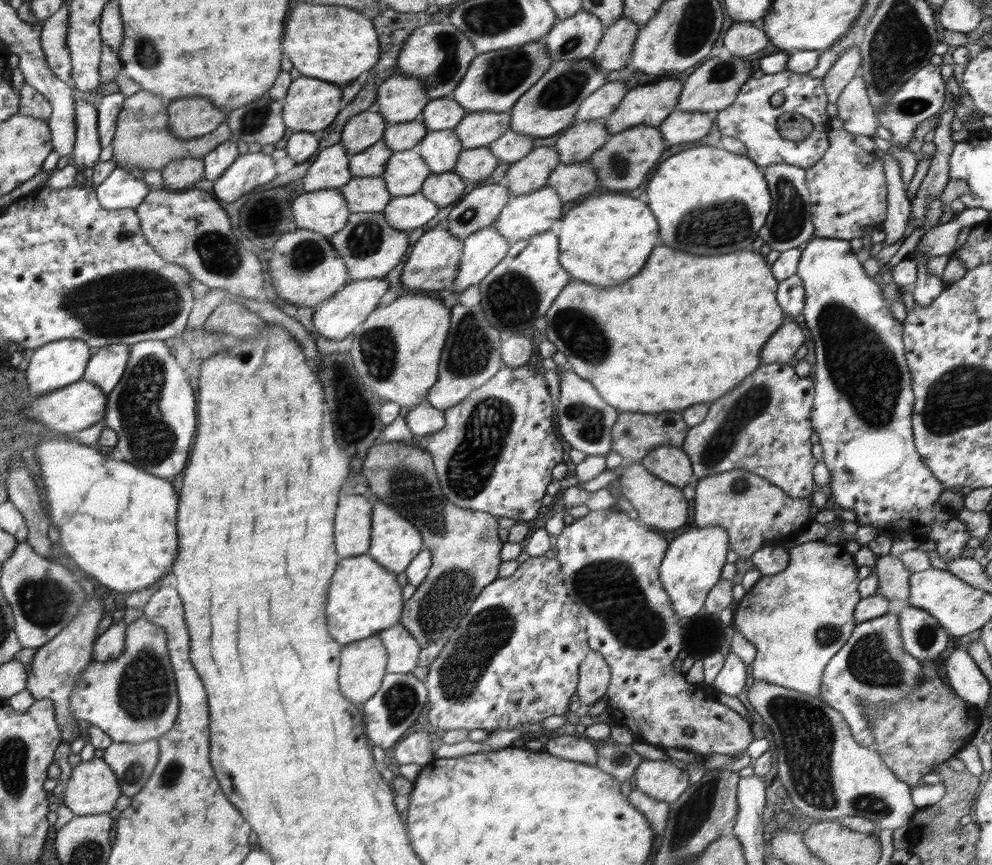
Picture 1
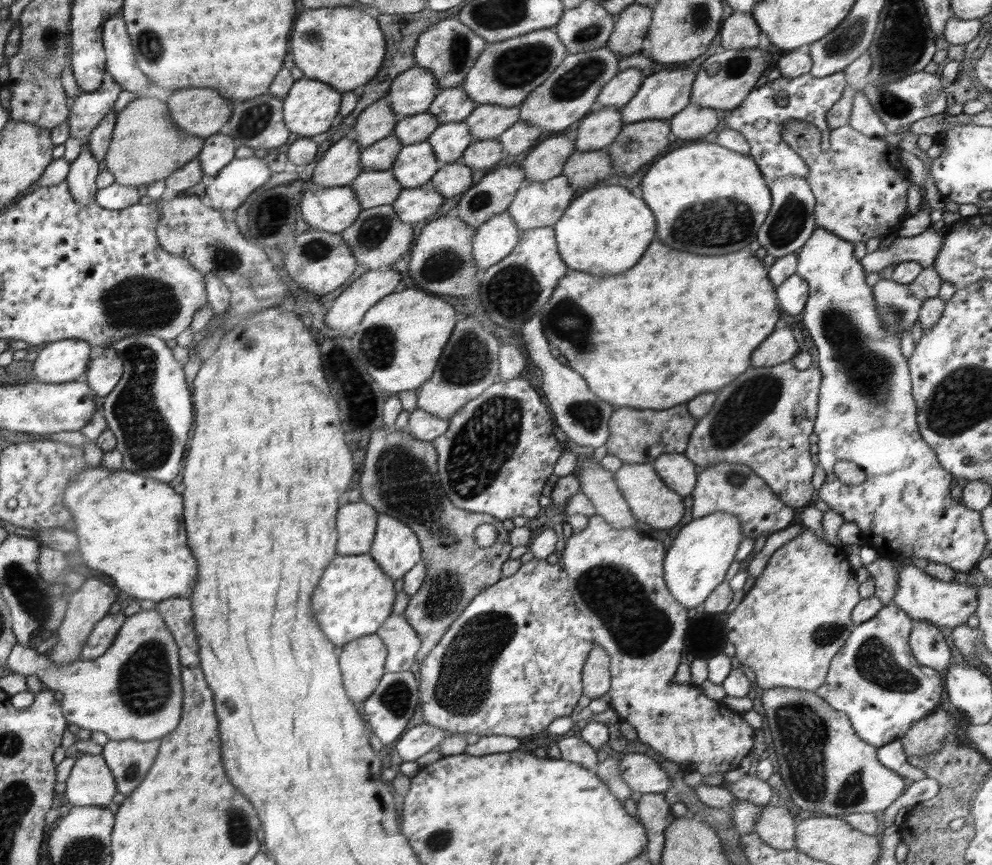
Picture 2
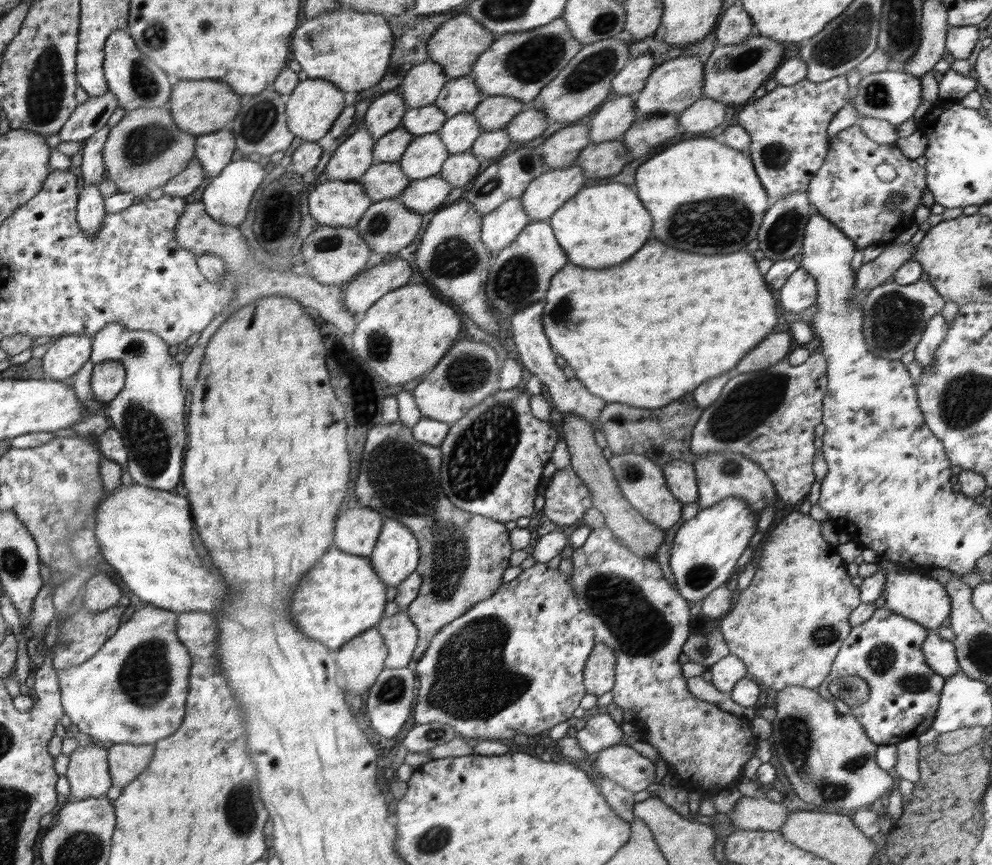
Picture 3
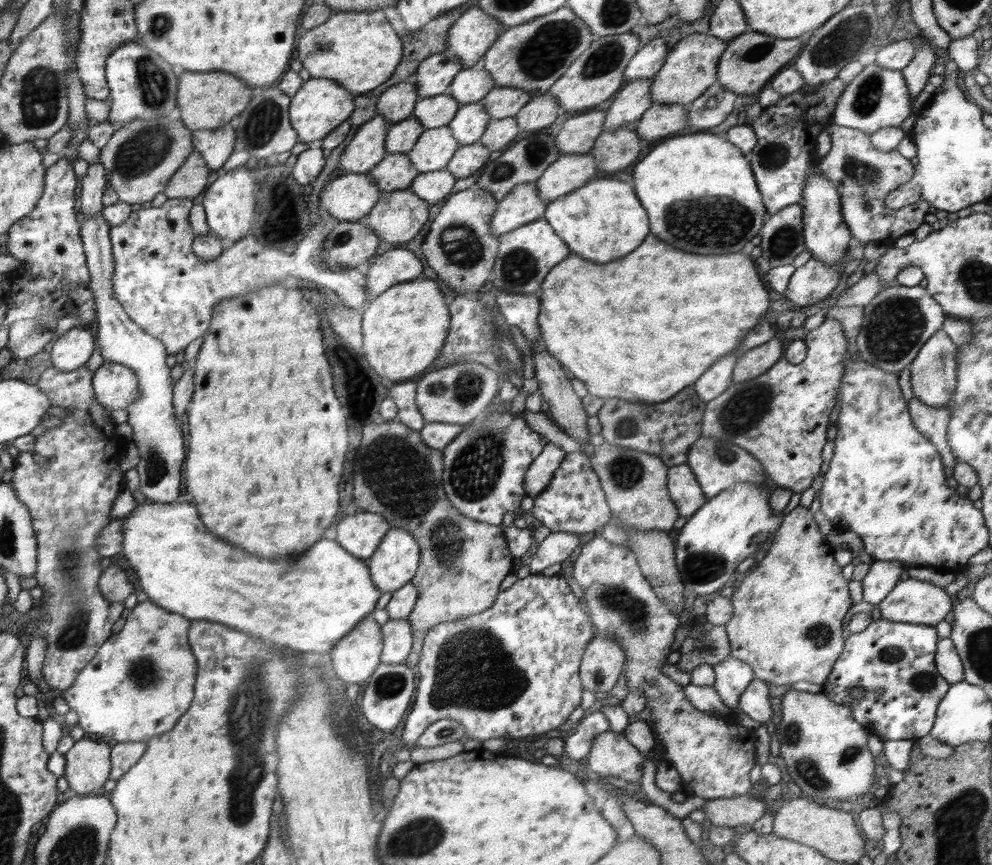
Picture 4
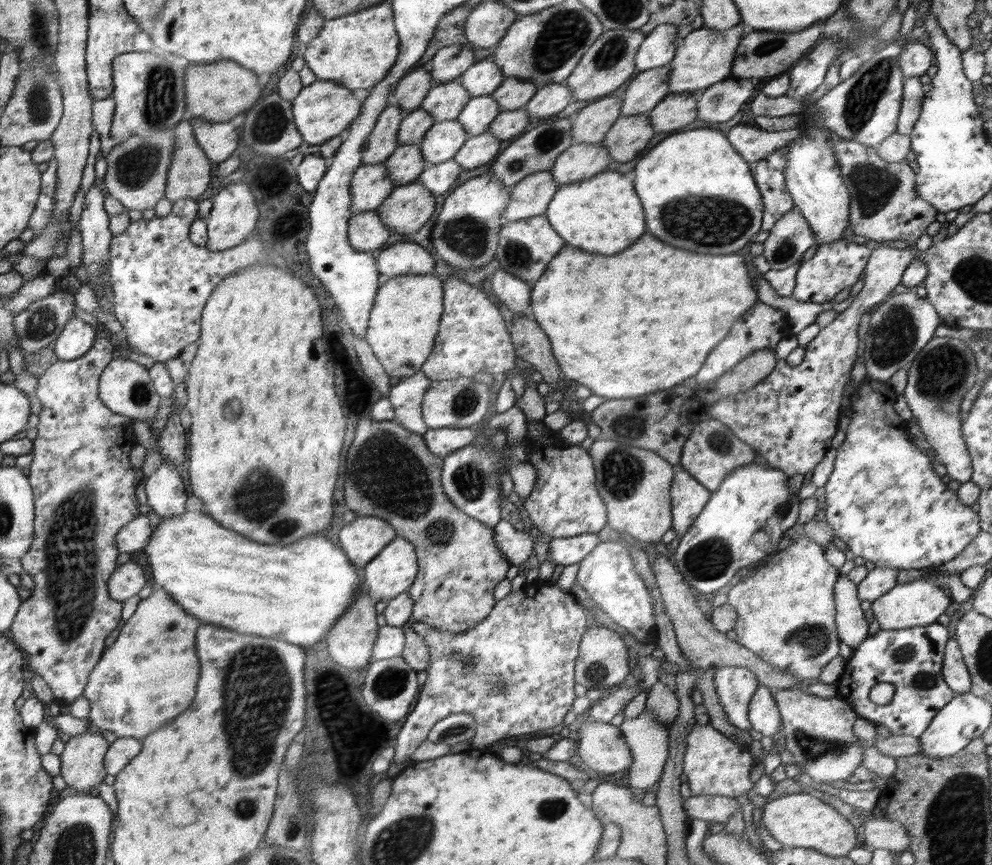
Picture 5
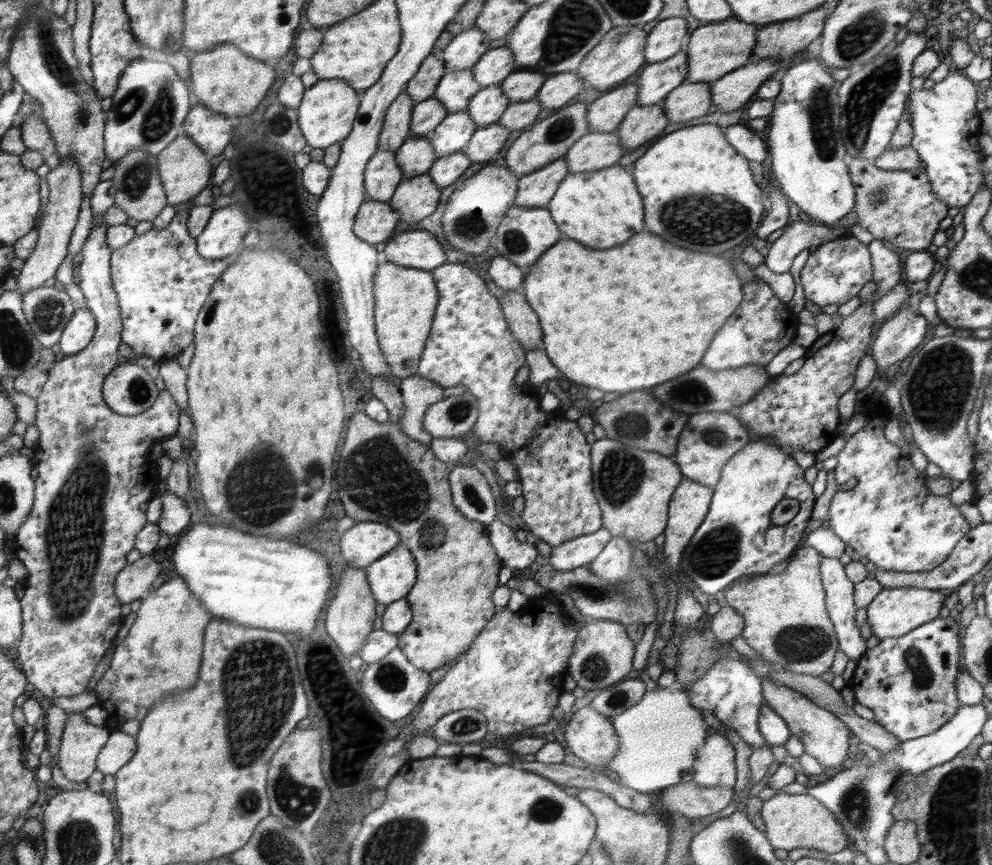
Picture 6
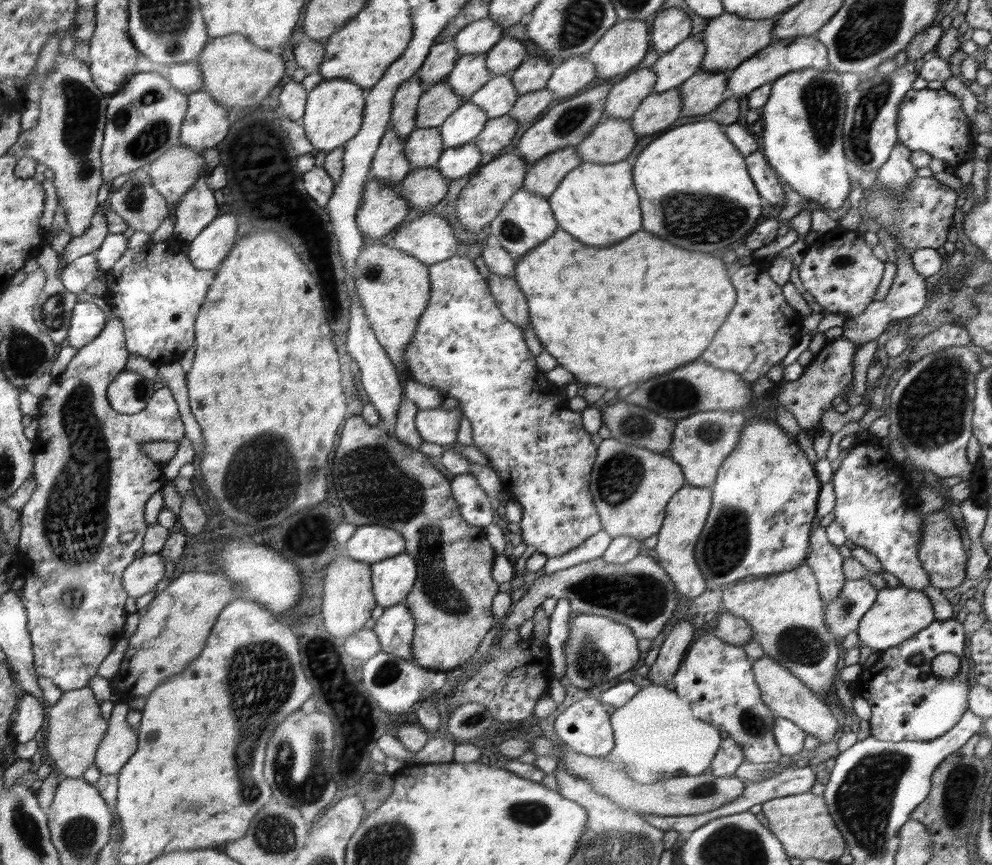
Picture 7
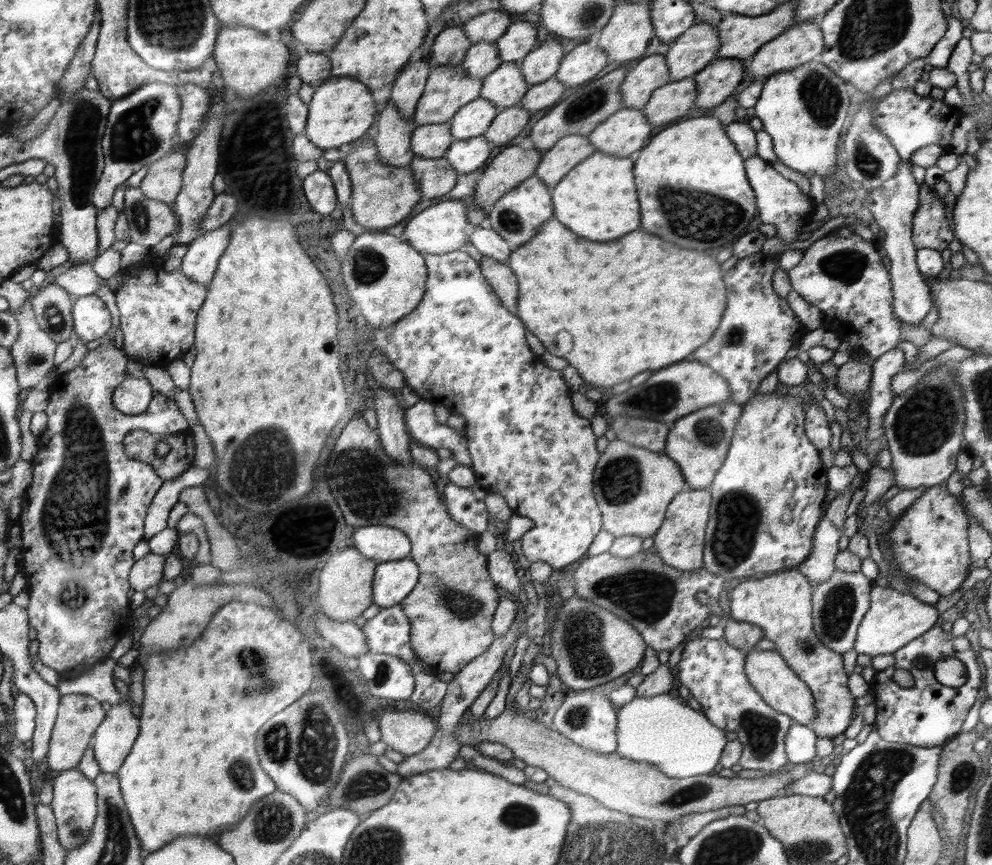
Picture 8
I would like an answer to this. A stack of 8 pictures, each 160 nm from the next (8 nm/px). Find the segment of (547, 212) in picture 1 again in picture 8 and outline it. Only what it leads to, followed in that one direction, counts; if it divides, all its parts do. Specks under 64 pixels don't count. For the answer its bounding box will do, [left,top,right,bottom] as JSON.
[587,108,652,157]

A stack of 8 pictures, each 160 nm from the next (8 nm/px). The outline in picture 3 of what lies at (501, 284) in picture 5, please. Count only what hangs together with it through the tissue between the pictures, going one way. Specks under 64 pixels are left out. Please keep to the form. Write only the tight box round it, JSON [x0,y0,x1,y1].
[510,300,607,432]

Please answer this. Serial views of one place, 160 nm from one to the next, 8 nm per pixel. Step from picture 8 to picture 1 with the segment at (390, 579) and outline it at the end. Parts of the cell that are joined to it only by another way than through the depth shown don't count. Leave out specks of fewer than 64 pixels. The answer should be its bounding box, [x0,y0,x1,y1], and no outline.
[365,501,423,572]

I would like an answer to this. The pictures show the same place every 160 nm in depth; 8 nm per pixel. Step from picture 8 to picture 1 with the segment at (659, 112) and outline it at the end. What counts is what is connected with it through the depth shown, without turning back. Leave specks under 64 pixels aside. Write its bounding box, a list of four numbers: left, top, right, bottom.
[547,159,598,204]

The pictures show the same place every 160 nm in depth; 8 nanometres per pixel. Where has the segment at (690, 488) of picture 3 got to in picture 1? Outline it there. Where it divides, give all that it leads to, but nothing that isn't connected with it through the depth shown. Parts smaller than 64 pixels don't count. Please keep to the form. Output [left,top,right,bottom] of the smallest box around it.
[640,446,694,489]

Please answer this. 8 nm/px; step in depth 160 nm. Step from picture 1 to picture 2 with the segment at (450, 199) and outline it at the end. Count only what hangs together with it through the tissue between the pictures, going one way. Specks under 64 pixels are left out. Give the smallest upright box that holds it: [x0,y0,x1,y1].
[429,160,472,198]

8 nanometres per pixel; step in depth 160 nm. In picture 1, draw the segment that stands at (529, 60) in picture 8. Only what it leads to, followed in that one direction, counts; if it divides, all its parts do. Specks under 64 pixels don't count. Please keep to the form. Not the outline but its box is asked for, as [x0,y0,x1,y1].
[453,112,511,150]

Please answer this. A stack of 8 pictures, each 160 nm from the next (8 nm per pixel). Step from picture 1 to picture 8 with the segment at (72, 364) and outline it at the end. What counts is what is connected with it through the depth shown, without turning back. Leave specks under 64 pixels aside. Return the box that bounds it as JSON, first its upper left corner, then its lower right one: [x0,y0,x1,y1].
[71,294,112,346]

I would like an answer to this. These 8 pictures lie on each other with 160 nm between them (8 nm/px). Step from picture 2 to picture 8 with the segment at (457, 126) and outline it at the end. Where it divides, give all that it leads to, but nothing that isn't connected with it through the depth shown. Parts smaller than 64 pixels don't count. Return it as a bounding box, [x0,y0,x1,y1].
[478,62,529,110]

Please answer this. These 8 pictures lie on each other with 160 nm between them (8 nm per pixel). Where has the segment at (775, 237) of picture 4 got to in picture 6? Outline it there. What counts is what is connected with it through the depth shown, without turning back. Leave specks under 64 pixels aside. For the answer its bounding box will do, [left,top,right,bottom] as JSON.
[764,214,855,274]

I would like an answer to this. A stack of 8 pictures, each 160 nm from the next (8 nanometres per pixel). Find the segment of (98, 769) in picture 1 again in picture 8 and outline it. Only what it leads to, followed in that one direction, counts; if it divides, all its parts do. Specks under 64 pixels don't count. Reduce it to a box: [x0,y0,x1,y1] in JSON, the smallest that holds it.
[45,694,104,774]

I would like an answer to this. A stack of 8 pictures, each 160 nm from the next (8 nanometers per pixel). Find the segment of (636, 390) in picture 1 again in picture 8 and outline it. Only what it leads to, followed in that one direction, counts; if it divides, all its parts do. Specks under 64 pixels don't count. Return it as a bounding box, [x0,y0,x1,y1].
[506,218,726,390]

